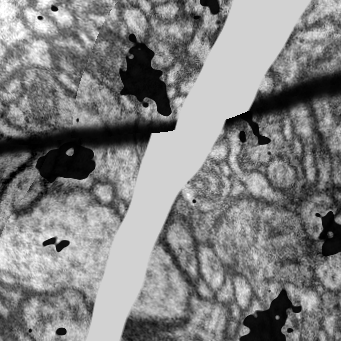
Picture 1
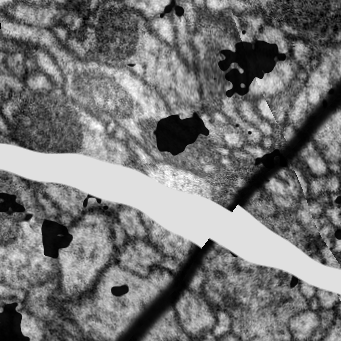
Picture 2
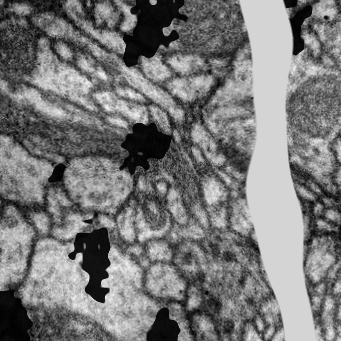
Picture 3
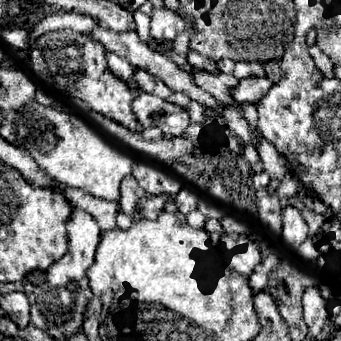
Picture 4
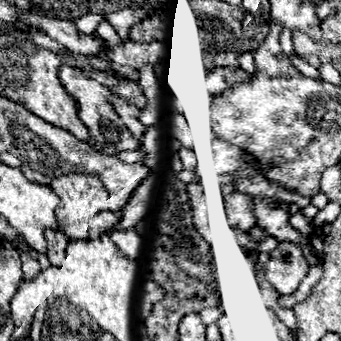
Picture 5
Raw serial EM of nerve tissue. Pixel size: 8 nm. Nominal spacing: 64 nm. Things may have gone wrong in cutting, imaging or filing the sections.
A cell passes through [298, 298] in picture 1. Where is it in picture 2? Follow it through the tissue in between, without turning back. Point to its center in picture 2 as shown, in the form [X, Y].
[304, 324]

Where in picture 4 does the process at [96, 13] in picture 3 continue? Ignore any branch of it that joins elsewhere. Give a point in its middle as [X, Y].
[165, 25]

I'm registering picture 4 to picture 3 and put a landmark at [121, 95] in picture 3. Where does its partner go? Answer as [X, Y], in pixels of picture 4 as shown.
[165, 105]

